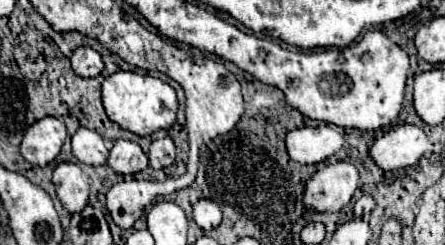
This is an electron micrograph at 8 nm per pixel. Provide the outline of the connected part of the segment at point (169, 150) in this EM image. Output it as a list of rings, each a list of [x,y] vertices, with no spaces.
[[[157,135],[149,147],[149,165],[153,169],[165,169],[175,161],[175,145],[169,135]]]

